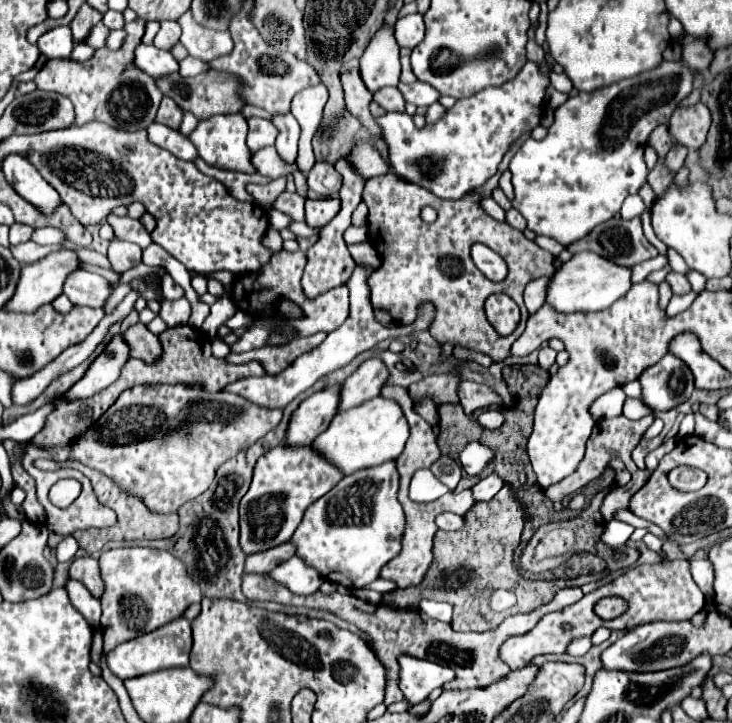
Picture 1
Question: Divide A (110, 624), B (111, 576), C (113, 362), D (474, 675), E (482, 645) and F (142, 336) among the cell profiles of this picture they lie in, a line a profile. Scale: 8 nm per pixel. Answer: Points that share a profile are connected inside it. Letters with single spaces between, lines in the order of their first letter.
A B
C
D E
F

